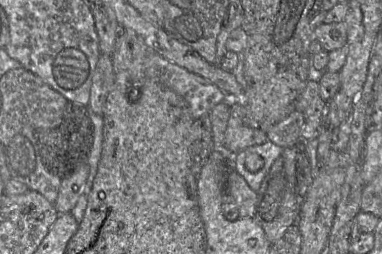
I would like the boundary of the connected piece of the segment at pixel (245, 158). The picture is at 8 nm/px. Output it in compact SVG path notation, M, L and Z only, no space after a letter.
M270 141L229 155L229 167L234 168L254 190L258 191L273 163L282 157L285 148Z

